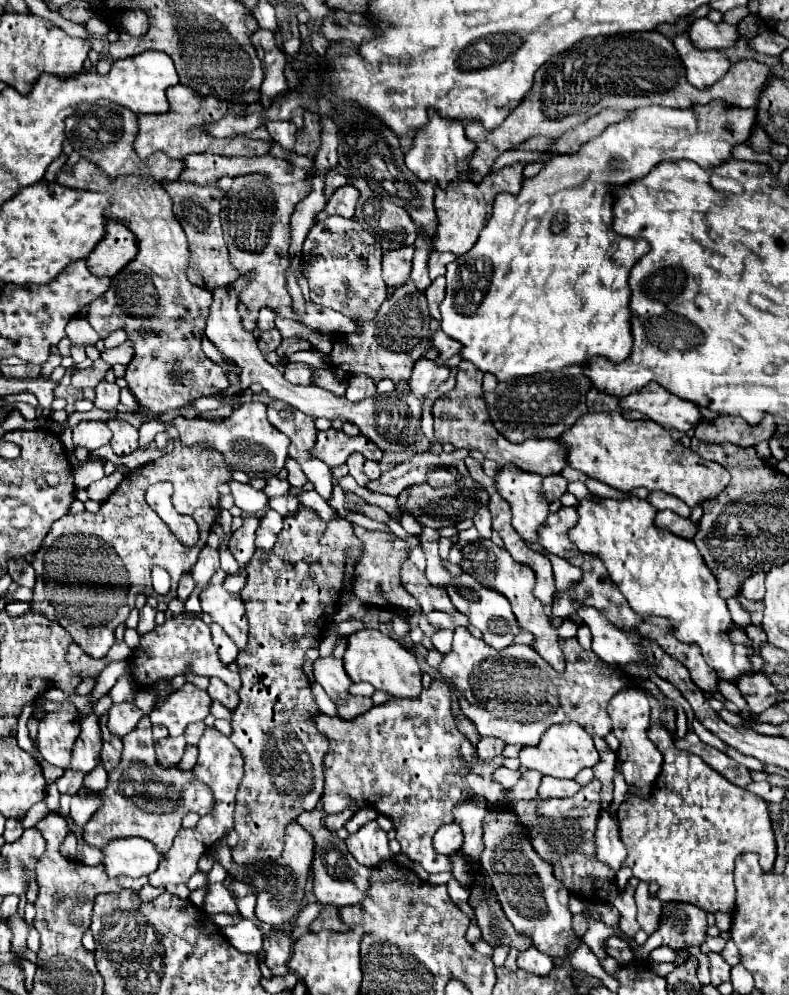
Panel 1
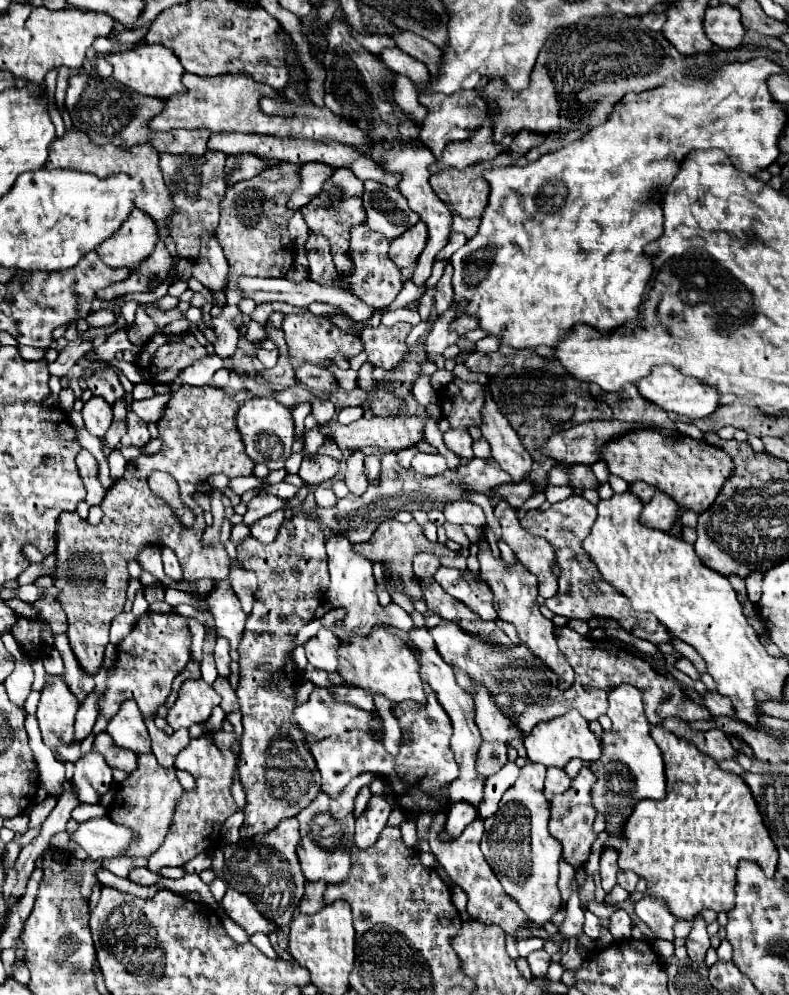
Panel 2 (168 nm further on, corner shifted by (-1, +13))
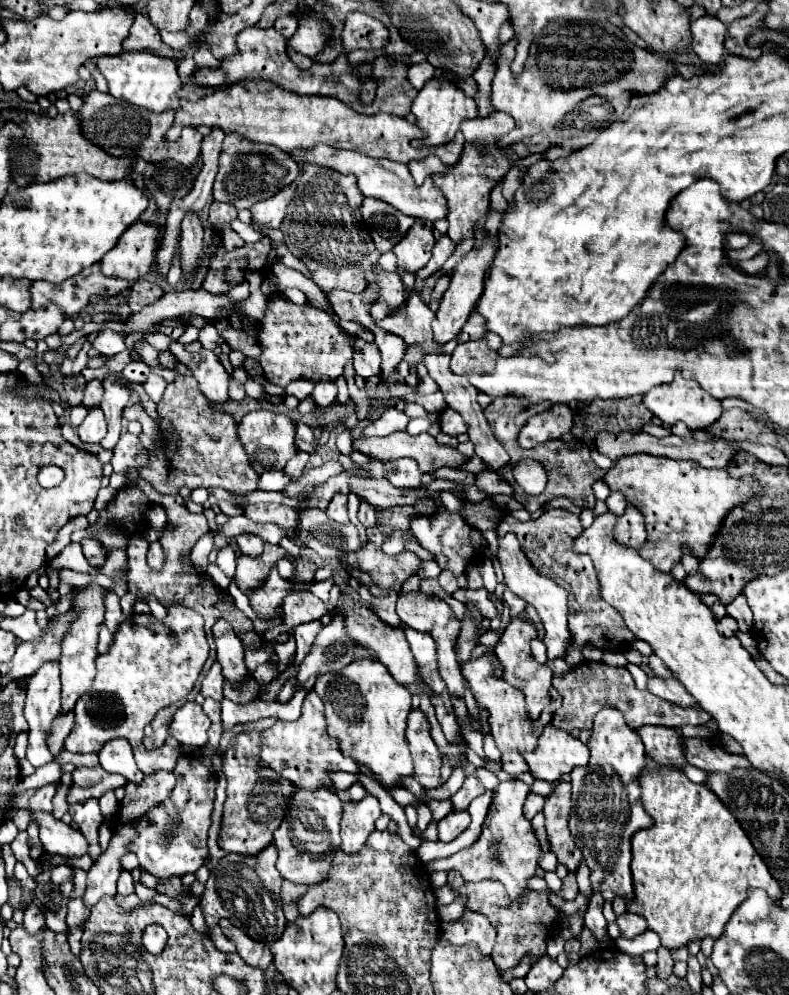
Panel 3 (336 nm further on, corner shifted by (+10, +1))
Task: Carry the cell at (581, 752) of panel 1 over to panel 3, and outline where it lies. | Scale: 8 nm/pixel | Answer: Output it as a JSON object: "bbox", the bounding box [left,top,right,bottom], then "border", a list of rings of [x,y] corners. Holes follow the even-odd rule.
{"bbox":[522,725,590,781],"border":[[[554,725],[544,727],[534,751],[522,753],[532,777],[544,781],[558,781],[560,775],[570,773],[574,767],[584,767],[588,755],[590,751],[580,739]]]}

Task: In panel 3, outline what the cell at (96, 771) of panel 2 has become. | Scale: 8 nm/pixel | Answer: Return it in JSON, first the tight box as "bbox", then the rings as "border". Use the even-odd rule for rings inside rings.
{"bbox":[68,797,102,859],"border":[[[90,797],[90,799],[86,799],[86,801],[80,801],[80,803],[74,803],[74,805],[70,805],[68,803],[68,813],[72,815],[72,821],[76,821],[78,825],[80,825],[80,831],[84,833],[84,837],[88,839],[88,843],[92,843],[92,859],[98,859],[98,855],[102,853],[102,849],[100,849],[100,845],[98,845],[98,827],[100,827],[100,823],[102,823],[102,813],[100,813],[100,805],[98,805],[98,799],[94,799],[94,797]]]}

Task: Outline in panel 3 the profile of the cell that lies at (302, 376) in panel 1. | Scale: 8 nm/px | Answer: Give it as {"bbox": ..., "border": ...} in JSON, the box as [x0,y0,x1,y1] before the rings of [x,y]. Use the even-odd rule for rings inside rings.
{"bbox":[310,381,338,407],"border":[[[328,381],[328,383],[316,383],[310,397],[318,407],[330,407],[336,401],[336,393],[338,393],[336,385]]]}

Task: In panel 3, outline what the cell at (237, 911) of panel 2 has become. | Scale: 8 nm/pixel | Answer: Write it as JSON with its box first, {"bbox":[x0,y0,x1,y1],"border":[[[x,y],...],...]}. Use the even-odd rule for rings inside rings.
{"bbox":[218,919,272,969],"border":[[[220,919],[218,925],[220,925],[220,929],[224,931],[224,935],[236,943],[236,953],[238,953],[248,965],[268,969],[268,965],[270,965],[270,961],[272,961],[272,951],[270,951],[268,945],[264,945],[264,943],[260,943],[260,941],[254,941],[254,939],[248,937],[242,929],[234,927],[228,919]]]}

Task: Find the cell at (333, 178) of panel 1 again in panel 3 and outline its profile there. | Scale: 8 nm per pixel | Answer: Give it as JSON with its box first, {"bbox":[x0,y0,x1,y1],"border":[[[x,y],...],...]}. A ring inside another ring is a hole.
{"bbox":[252,183,296,229],"border":[[[290,183],[288,187],[280,189],[276,195],[272,195],[266,201],[260,201],[256,205],[252,205],[252,217],[258,225],[262,227],[270,227],[270,229],[278,229],[284,215],[286,215],[286,207],[288,203],[294,199],[296,195],[296,183]]]}

